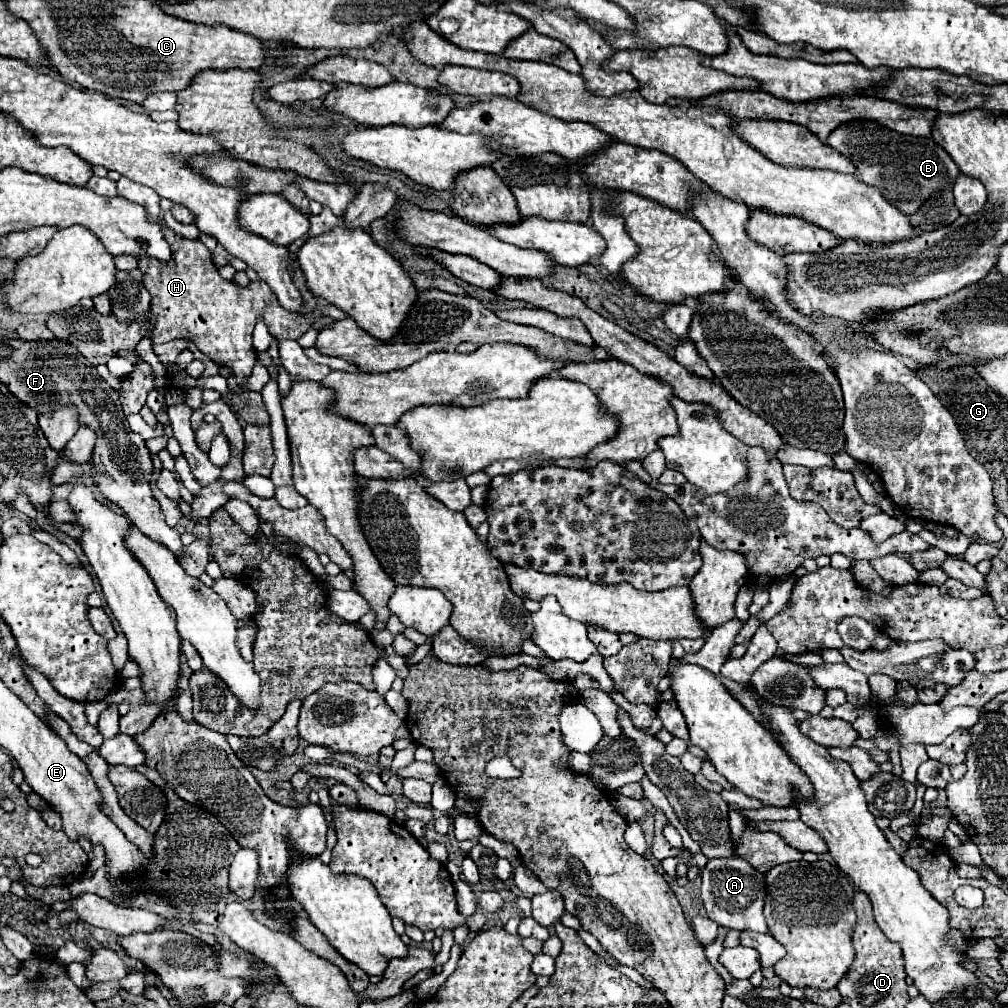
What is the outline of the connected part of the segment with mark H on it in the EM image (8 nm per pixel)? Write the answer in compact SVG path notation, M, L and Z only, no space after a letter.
M167 230L167 242L171 242L171 248L175 250L175 258L171 258L171 262L144 256L138 264L144 275L143 283L151 292L149 312L157 318L155 328L149 332L155 344L189 338L217 366L231 368L237 376L237 383L241 384L244 378L249 377L257 360L251 334L259 316L267 322L273 338L299 338L311 328L307 318L299 318L299 314L283 310L265 282L255 280L247 288L241 288L231 280L223 280L203 242L187 240L173 230Z

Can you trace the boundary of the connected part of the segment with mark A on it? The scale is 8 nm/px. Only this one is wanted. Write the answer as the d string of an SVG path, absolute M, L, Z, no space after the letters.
M711 858L707 866L701 870L701 898L705 902L707 914L727 928L737 930L753 930L753 932L767 932L767 922L763 916L765 906L765 874L755 870L743 858Z

